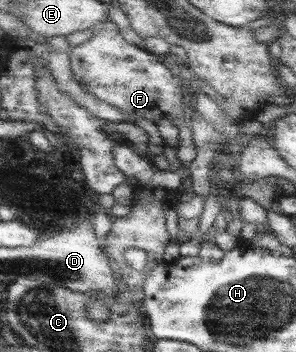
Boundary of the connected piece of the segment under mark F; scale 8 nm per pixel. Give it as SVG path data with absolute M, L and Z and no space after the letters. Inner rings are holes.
M108 19L91 27L90 31L91 38L71 48L69 57L73 78L83 84L89 94L119 110L124 122L149 120L157 124L167 120L178 124L185 119L181 103L183 82L161 63L159 56L141 46L128 44Z

